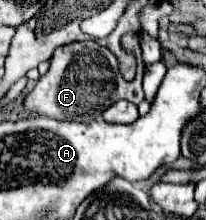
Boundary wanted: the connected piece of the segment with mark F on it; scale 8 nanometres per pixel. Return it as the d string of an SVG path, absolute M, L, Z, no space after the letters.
M124 34L122 48L136 56L134 80L126 80L120 72L116 54L112 54L108 48L100 46L94 40L72 42L56 48L50 58L50 70L44 76L40 76L36 88L24 98L24 108L34 114L56 118L56 120L92 122L92 120L98 120L102 112L118 100L140 104L144 100L144 90L142 90L144 62L140 56L140 36Z

